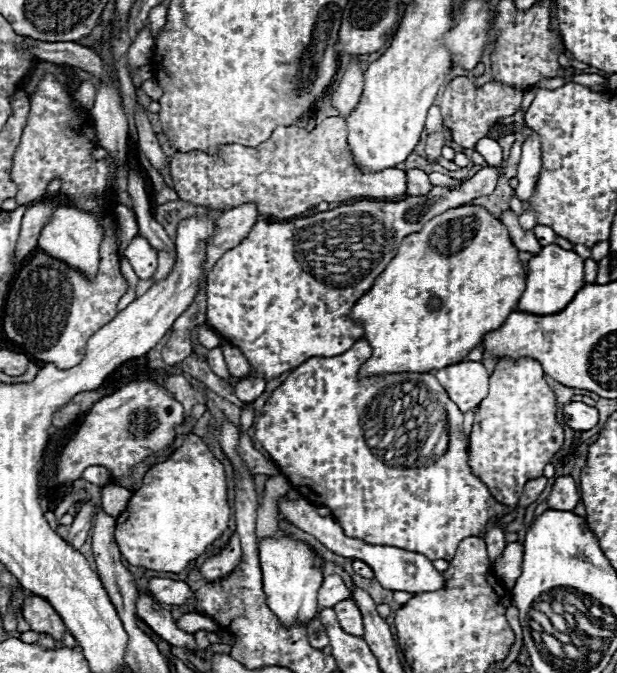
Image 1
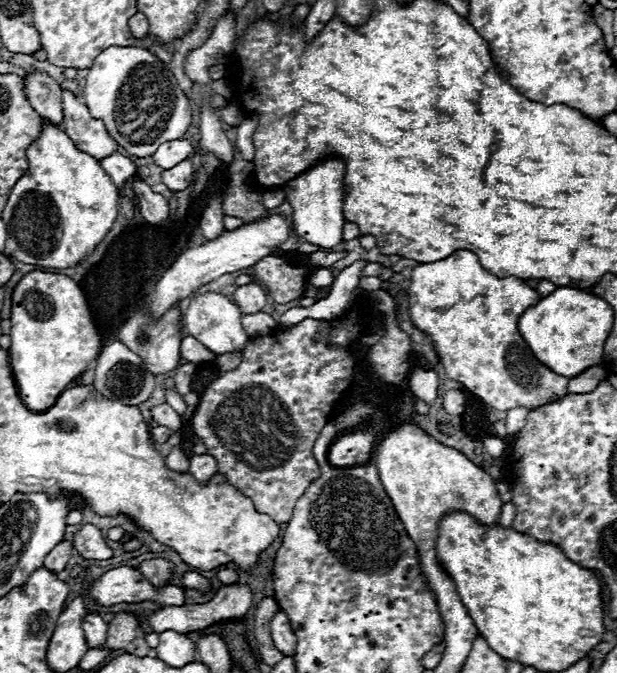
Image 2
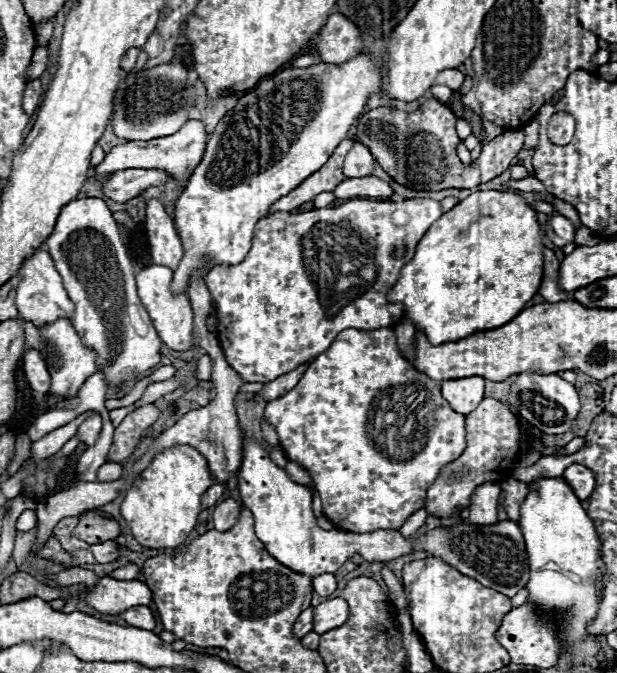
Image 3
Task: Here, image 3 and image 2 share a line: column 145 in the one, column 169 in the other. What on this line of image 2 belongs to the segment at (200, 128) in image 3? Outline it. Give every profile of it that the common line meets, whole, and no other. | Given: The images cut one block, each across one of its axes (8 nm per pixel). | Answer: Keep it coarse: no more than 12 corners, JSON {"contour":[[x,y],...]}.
{"contour":[[172,140],[152,154],[162,168],[172,168],[194,154],[188,140]]}

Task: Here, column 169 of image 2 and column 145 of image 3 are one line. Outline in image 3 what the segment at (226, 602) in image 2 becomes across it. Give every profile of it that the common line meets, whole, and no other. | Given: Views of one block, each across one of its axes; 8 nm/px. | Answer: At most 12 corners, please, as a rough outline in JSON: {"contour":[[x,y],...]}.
{"contour":[[134,606],[120,614],[128,626],[154,630],[148,606]]}

